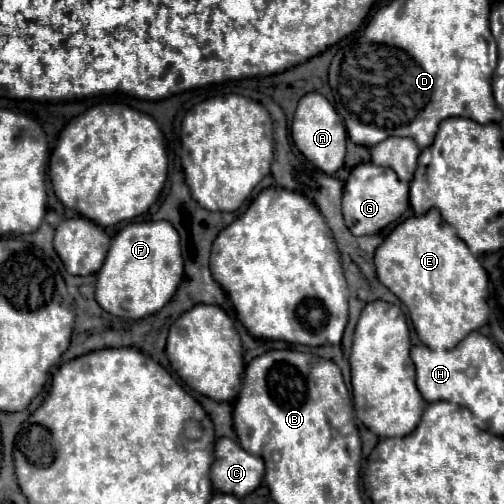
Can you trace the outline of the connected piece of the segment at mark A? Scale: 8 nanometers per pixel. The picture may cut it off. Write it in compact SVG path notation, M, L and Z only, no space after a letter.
M312 92L298 102L298 108L292 120L292 140L296 148L322 172L334 174L338 168L342 168L344 154L346 154L346 128L340 116L336 114L334 106L322 94Z

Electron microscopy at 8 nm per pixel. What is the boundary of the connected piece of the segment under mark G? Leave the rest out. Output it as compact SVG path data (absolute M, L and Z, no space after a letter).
M372 162L358 164L352 168L344 184L342 214L346 226L354 236L378 234L382 228L396 222L406 210L408 210L408 184L398 180L396 172L392 172L390 168L380 168Z

